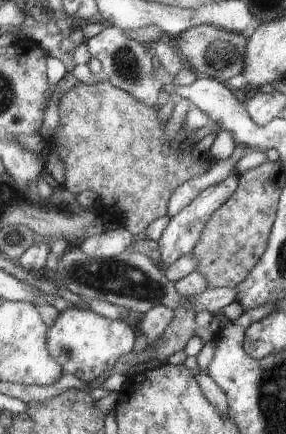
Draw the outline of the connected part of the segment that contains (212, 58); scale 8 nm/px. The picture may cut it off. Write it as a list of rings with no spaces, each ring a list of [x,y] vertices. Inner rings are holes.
[[[200,24],[167,39],[177,50],[186,66],[198,77],[207,76],[216,81],[228,81],[244,70],[247,62],[248,34],[222,30],[212,24]]]

